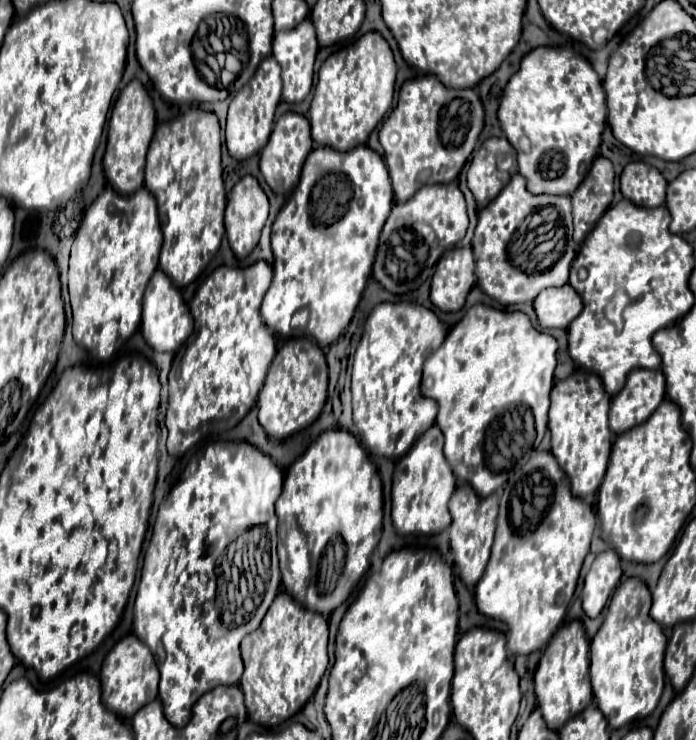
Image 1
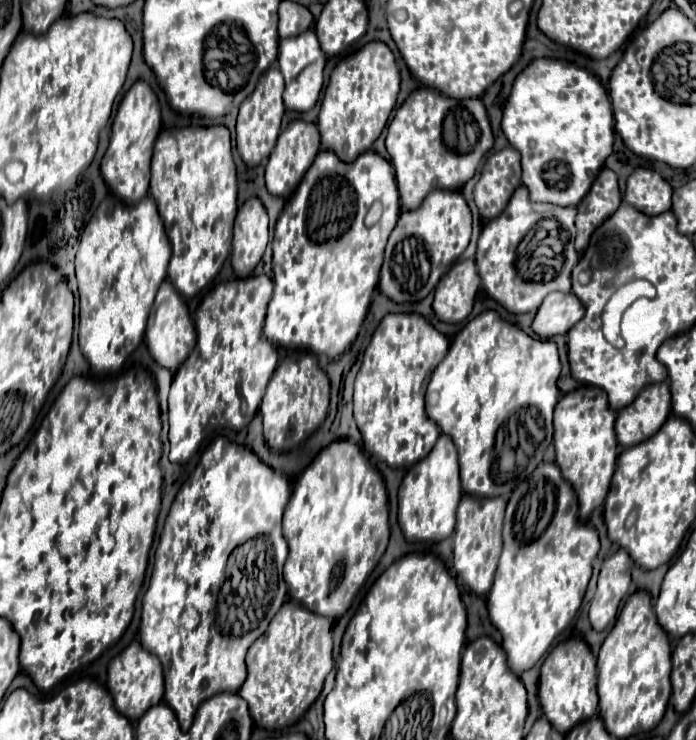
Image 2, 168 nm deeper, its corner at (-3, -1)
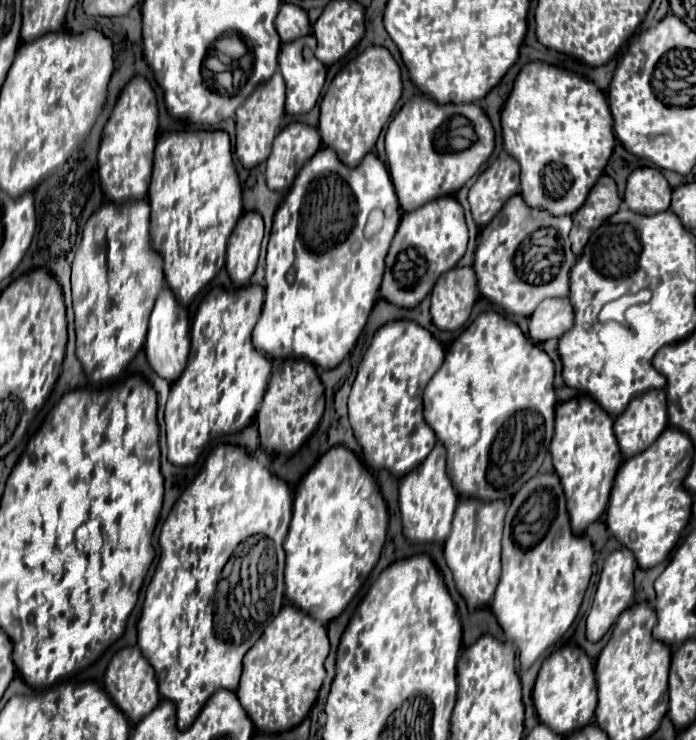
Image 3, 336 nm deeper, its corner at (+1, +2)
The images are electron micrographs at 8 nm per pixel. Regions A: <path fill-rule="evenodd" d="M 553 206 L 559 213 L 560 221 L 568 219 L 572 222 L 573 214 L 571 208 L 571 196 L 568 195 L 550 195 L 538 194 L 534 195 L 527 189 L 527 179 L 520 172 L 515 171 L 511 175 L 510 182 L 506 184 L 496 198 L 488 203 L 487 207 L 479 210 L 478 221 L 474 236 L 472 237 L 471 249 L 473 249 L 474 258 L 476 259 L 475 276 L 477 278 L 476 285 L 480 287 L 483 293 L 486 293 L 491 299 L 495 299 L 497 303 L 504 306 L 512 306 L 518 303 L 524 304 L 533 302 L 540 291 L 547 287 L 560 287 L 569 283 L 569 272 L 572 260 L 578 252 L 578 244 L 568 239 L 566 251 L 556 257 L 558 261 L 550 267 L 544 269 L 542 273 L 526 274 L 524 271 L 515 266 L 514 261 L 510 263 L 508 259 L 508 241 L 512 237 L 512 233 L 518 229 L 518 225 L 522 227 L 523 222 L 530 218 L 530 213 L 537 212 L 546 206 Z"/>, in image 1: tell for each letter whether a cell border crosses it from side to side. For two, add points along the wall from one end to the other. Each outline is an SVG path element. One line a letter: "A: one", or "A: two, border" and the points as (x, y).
A: one

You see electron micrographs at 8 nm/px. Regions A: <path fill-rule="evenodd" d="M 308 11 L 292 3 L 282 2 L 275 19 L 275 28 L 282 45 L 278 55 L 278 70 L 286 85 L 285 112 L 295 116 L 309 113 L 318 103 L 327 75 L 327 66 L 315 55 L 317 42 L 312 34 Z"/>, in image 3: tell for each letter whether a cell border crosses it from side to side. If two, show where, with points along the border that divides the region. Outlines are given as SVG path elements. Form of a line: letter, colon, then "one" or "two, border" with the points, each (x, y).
A: two, border (311, 34), (305, 34), (282, 43)

